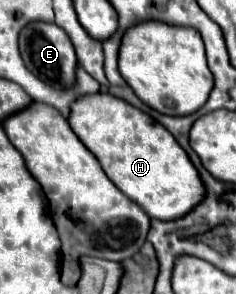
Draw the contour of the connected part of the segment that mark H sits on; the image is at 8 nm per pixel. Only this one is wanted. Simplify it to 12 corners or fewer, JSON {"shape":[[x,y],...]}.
{"shape":[[108,92],[68,124],[106,176],[158,220],[206,190],[146,112]]}

